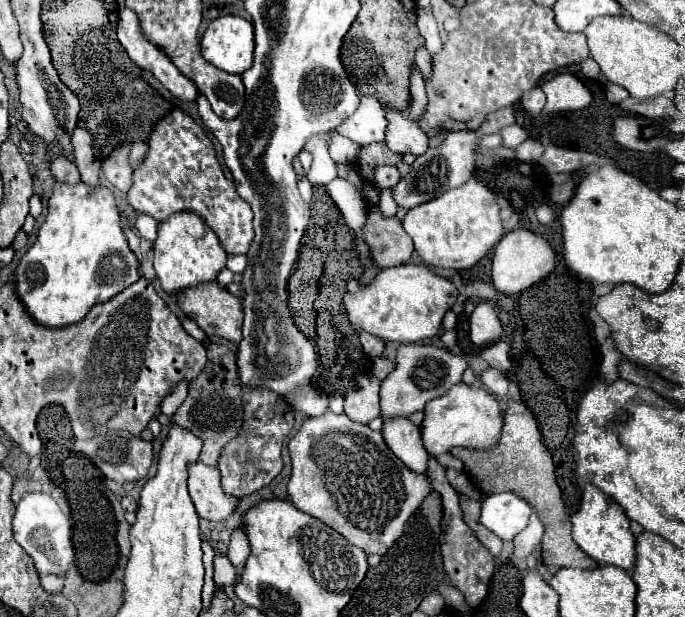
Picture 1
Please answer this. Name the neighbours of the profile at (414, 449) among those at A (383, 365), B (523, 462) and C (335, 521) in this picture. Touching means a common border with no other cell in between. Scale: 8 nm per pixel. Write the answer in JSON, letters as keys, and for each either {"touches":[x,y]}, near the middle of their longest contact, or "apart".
{"A":"apart","B":"apart","C":{"touches":[397,456]}}

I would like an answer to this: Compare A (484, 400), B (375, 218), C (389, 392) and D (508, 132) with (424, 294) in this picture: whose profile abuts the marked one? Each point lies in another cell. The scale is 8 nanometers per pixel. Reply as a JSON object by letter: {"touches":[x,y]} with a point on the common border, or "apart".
{"A":"apart","B":{"touches":[396,264]},"C":{"touches":[412,343]},"D":"apart"}

